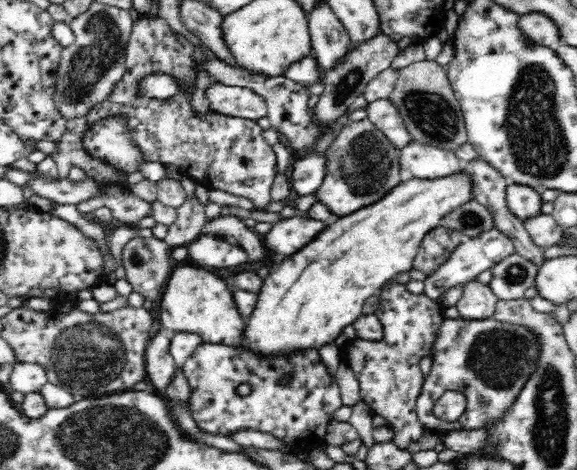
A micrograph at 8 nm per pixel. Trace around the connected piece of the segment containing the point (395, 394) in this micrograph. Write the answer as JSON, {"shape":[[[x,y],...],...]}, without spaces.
{"shape":[[[391,277],[379,287],[377,311],[373,313],[383,325],[383,337],[379,341],[355,337],[344,351],[344,362],[353,370],[359,382],[362,401],[375,414],[387,420],[388,427],[395,431],[391,443],[401,449],[407,449],[410,442],[415,443],[425,433],[416,412],[416,399],[425,381],[419,361],[432,353],[446,318],[444,309],[441,301],[433,300],[424,293],[411,293],[405,283]]]}

